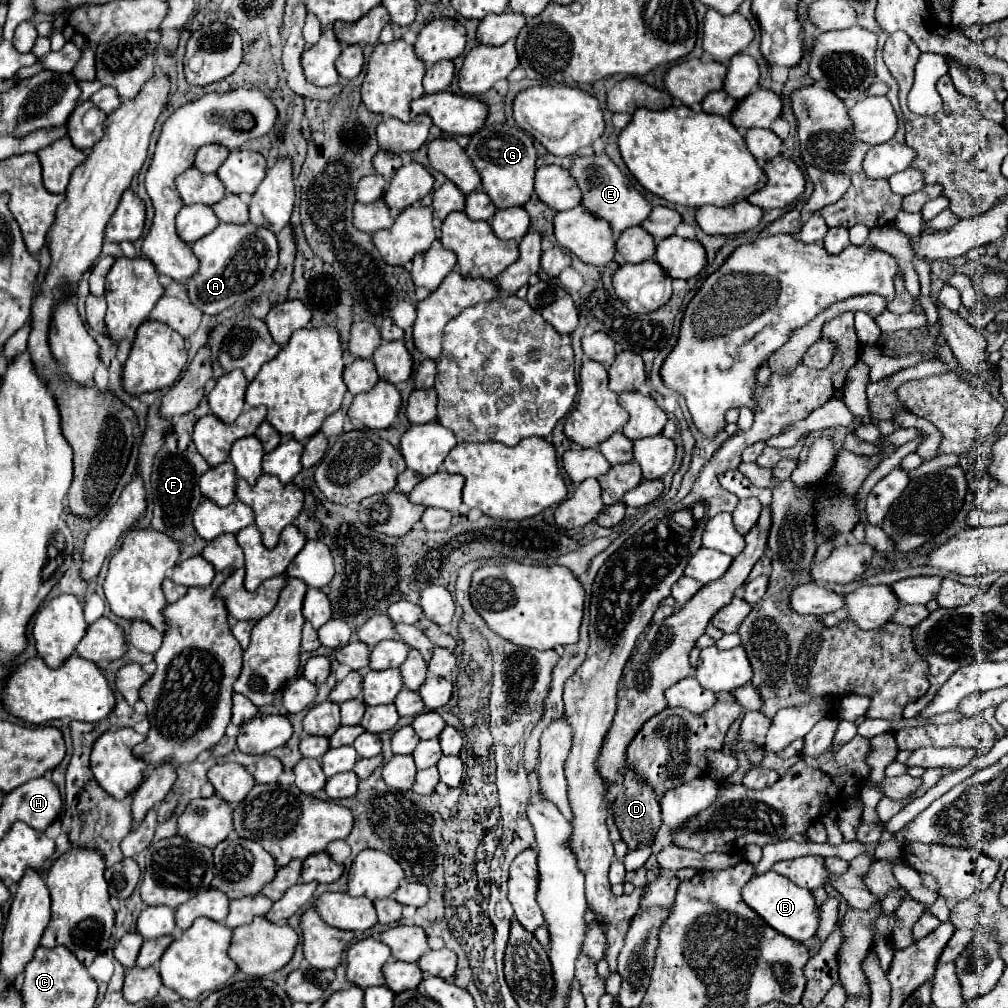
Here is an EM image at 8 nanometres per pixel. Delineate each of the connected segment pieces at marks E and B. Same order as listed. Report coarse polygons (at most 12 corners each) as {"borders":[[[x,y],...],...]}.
{"borders":[[[582,154],[570,176],[582,206],[614,236],[652,206],[606,154]],[[774,870],[752,876],[742,898],[796,942],[818,930],[812,892]]]}

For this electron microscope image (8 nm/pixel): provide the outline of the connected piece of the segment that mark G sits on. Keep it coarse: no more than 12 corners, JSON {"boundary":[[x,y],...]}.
{"boundary":[[508,124],[482,126],[466,154],[496,208],[524,206],[538,156]]}

